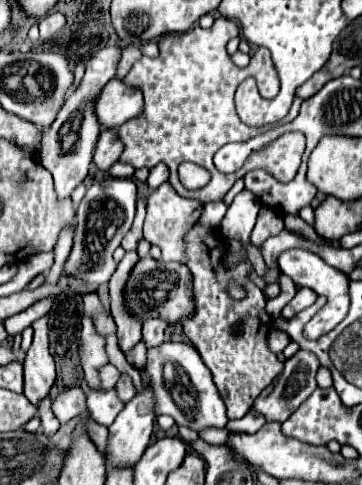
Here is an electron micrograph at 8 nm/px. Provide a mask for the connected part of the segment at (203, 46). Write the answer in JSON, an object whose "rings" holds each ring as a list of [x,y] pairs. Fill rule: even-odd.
{"rings":[[[217,16],[211,28],[195,26],[183,34],[165,34],[157,42],[159,44],[157,58],[143,56],[141,60],[133,64],[131,72],[125,76],[125,82],[139,86],[143,90],[145,106],[139,116],[135,116],[133,120],[127,120],[119,128],[119,138],[125,144],[121,162],[129,162],[135,168],[143,168],[143,166],[153,168],[155,164],[165,162],[171,170],[169,182],[173,184],[173,188],[181,196],[199,198],[205,204],[223,198],[227,190],[233,186],[233,182],[253,168],[265,168],[277,180],[283,180],[283,182],[291,180],[297,174],[301,156],[305,152],[305,136],[301,132],[287,132],[273,144],[265,146],[261,152],[251,154],[245,160],[243,168],[239,168],[233,174],[221,174],[213,166],[213,156],[221,146],[229,142],[247,142],[255,138],[257,134],[265,132],[265,128],[251,128],[239,120],[235,112],[235,102],[233,102],[233,94],[237,86],[247,76],[275,74],[267,48],[257,48],[247,68],[237,68],[231,62],[229,54],[223,50],[225,20],[229,18]],[[185,160],[203,166],[211,174],[209,186],[203,186],[199,190],[187,190],[183,184],[177,184],[177,166]]]}

